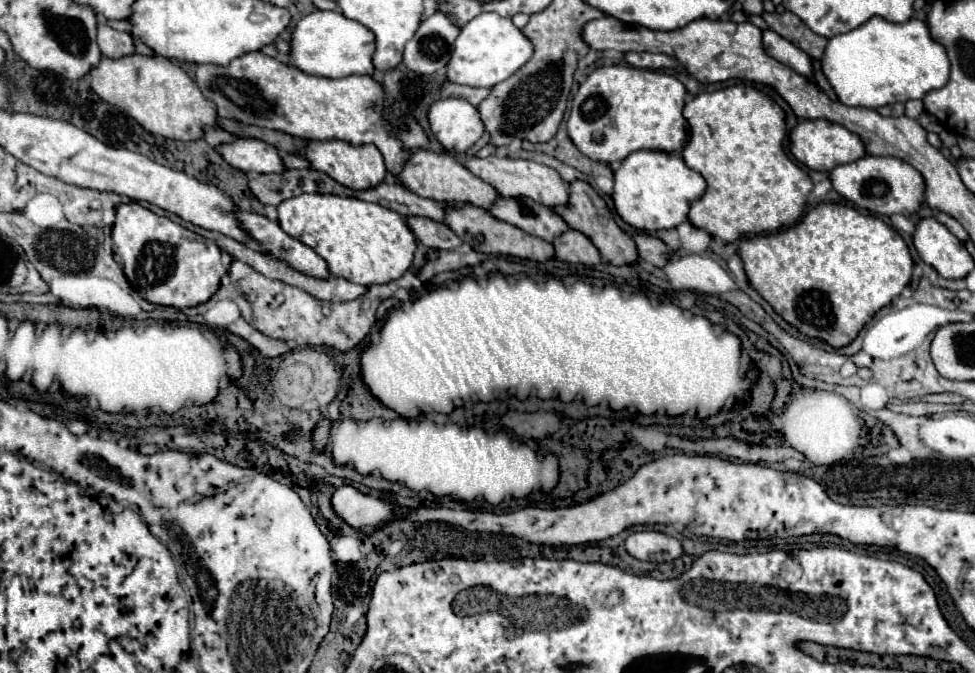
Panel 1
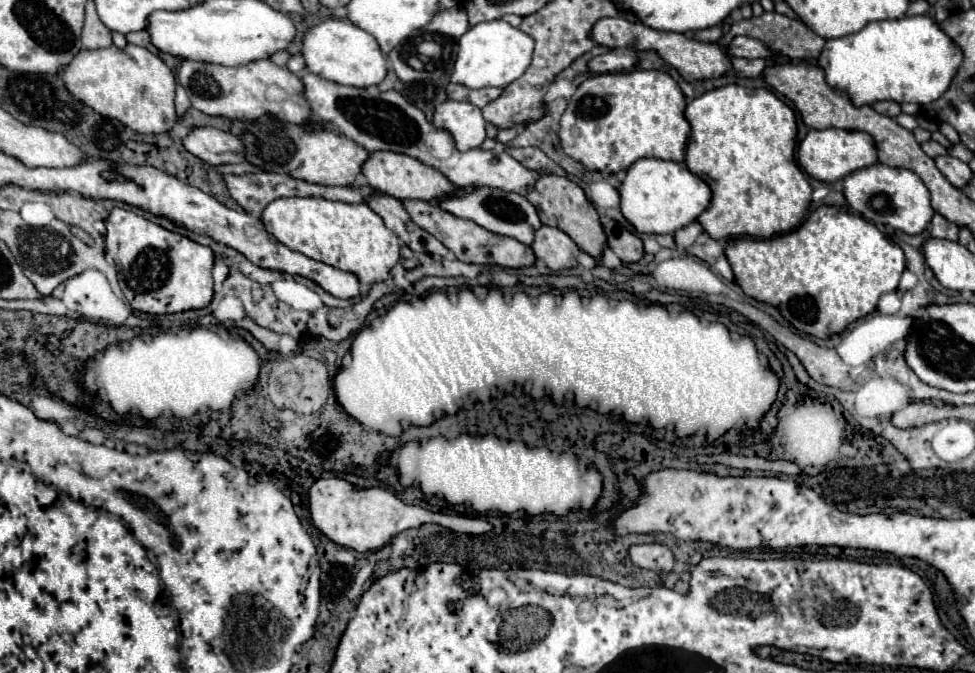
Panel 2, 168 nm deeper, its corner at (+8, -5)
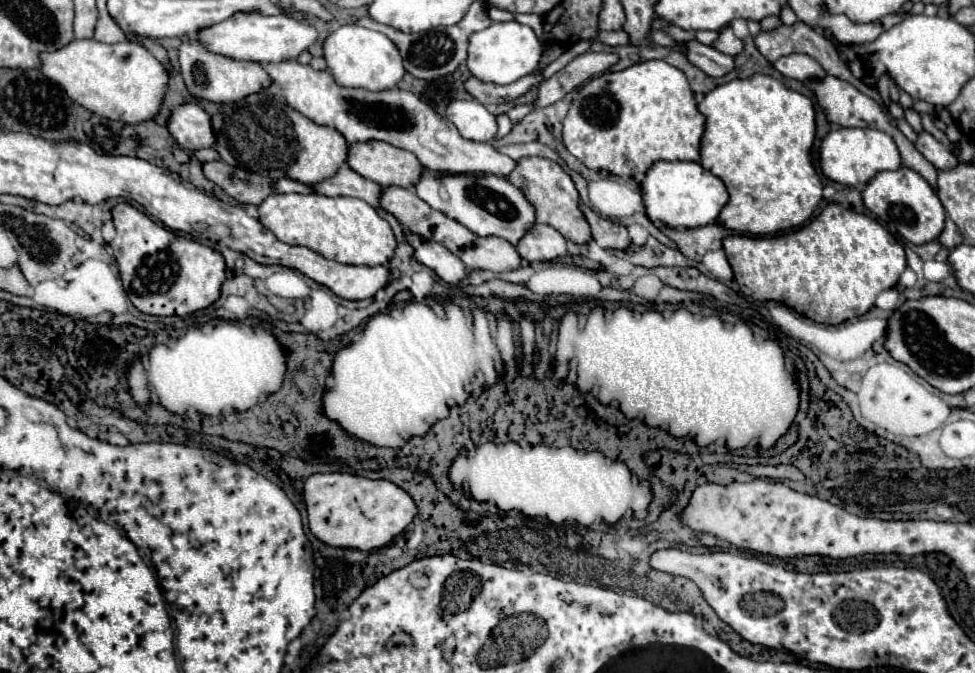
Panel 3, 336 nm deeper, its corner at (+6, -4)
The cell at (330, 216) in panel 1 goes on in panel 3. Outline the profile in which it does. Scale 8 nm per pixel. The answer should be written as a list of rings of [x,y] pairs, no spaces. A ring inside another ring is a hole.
[[[317,193],[269,195],[259,205],[259,221],[289,245],[303,245],[325,259],[345,265],[385,265],[397,247],[389,223],[363,199],[323,197]]]

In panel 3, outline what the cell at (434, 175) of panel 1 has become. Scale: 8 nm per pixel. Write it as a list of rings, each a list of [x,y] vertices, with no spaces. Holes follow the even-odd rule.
[[[385,141],[351,143],[347,165],[381,187],[413,187],[421,177],[419,159],[411,151],[393,147]]]

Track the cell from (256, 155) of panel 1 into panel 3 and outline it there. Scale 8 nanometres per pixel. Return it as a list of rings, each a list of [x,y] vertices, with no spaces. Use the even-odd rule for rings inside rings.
[[[197,103],[177,105],[169,115],[167,129],[185,149],[201,149],[213,145],[209,115]]]

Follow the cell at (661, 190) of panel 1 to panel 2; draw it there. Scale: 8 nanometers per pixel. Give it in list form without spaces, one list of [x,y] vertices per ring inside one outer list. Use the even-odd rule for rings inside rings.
[[[641,158],[627,168],[627,176],[619,188],[619,196],[621,196],[621,214],[627,218],[629,224],[633,224],[633,228],[637,232],[641,232],[641,234],[673,234],[679,228],[693,222],[709,206],[711,190],[701,178],[691,174],[683,162]]]

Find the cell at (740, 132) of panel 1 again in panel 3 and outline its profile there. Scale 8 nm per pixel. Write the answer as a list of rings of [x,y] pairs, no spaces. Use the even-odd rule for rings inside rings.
[[[757,73],[757,75],[749,77],[749,79],[733,79],[729,83],[723,83],[719,87],[715,87],[699,103],[699,111],[705,115],[705,133],[703,133],[703,139],[701,139],[701,167],[705,167],[707,171],[711,171],[719,179],[723,179],[723,183],[727,185],[727,191],[729,191],[729,203],[723,207],[723,211],[719,215],[719,221],[725,223],[725,227],[731,229],[731,231],[753,233],[753,235],[771,235],[771,233],[777,233],[777,231],[783,231],[783,229],[789,229],[789,227],[803,225],[813,215],[819,201],[823,199],[823,193],[821,193],[823,183],[821,183],[819,173],[817,173],[817,169],[813,165],[813,143],[815,143],[815,129],[817,129],[813,101],[809,97],[785,87],[783,81],[779,81],[779,79],[771,77],[771,75]]]

